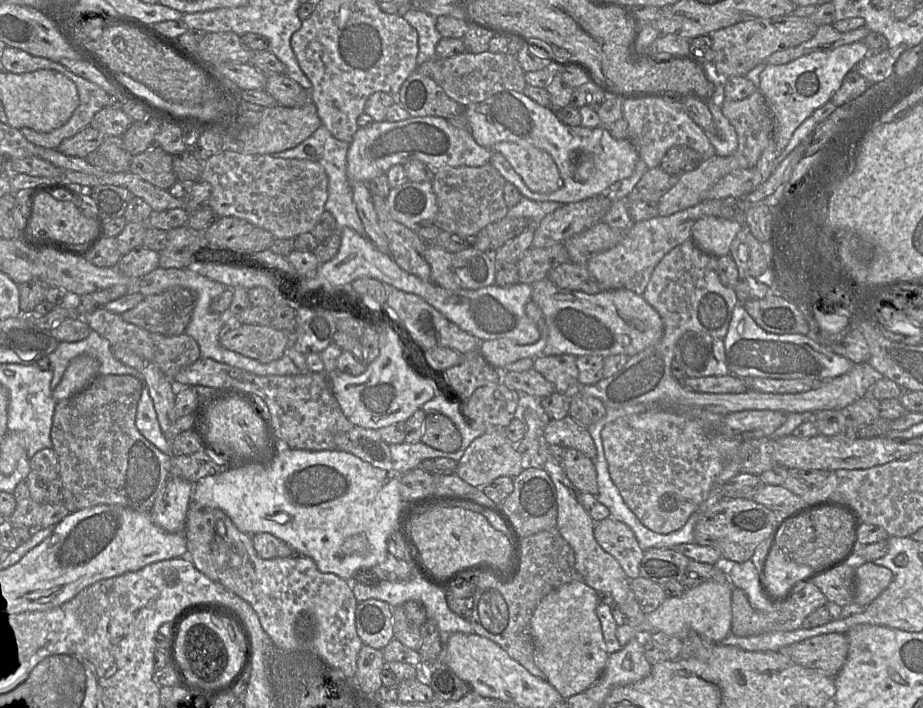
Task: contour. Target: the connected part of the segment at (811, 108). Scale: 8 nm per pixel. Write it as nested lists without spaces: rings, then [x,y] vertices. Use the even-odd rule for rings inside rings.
[[[864,41],[854,42],[833,50],[813,52],[787,64],[768,64],[760,74],[759,92],[764,96],[773,118],[773,134],[755,167],[767,180],[774,170],[774,161],[782,153],[794,131],[812,113],[823,106],[840,88],[845,75],[869,55]]]

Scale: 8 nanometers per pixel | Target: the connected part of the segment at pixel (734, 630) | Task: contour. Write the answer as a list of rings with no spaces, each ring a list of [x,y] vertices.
[[[808,583],[796,589],[791,596],[786,599],[770,602],[771,612],[761,612],[751,607],[747,595],[739,588],[732,590],[732,623],[731,633],[738,637],[755,636],[768,632],[786,632],[802,628],[804,619],[814,610],[825,605],[827,599],[821,590],[814,584]]]

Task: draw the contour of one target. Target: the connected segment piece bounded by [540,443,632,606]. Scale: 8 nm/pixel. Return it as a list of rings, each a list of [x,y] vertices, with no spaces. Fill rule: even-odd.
[[[548,445],[540,447],[541,467],[547,471],[556,489],[557,525],[560,535],[572,547],[575,554],[575,568],[582,576],[582,581],[596,592],[609,593],[616,605],[624,604],[631,590],[631,580],[617,560],[604,551],[594,538],[595,521],[580,503],[580,493],[568,477],[561,464],[557,463],[549,452]]]

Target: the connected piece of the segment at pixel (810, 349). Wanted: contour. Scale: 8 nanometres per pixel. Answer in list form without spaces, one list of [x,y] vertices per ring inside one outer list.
[[[739,302],[733,309],[724,345],[730,373],[741,378],[829,381],[845,374],[854,365],[848,358],[834,353],[828,345],[822,345],[807,335],[767,332]]]

